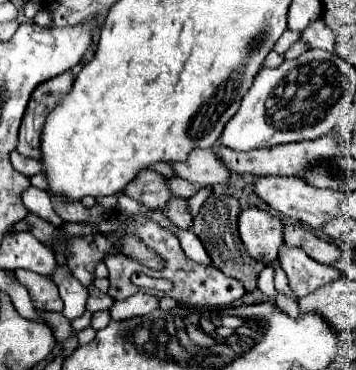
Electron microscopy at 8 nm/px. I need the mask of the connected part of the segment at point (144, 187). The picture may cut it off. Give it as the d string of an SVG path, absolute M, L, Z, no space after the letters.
M151 169L141 173L141 177L137 177L137 181L133 181L133 185L129 185L129 189L125 189L125 195L145 203L147 207L163 207L173 197L173 193L169 191L169 187L165 183L165 177Z

